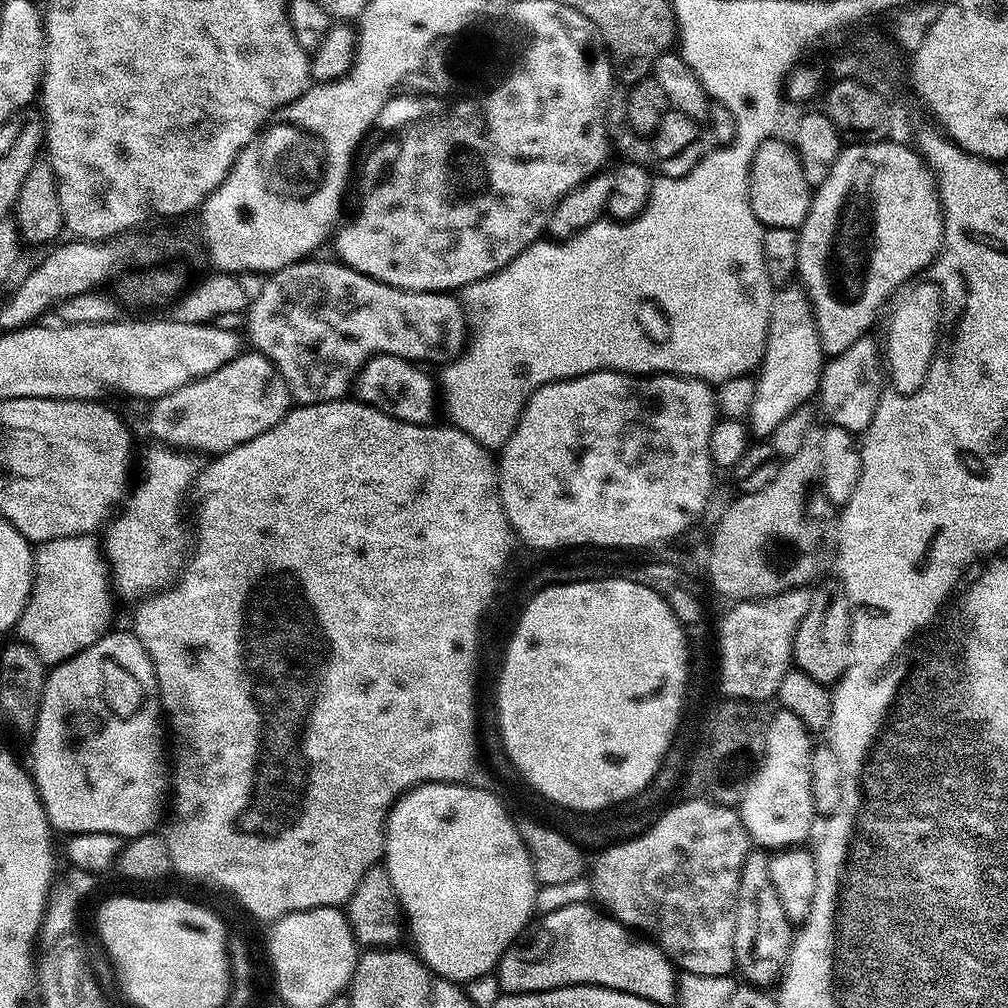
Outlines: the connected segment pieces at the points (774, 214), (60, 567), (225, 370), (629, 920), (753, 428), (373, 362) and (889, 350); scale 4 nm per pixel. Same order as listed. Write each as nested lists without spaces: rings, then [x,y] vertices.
[[[773,138],[762,142],[752,159],[752,165],[748,167],[748,197],[750,198],[750,210],[754,210],[754,218],[763,224],[765,228],[787,228],[799,229],[808,217],[808,211],[812,205],[813,185],[806,182],[806,174],[802,174],[802,162],[798,158],[795,147],[781,138]]]
[[[93,535],[48,539],[33,549],[31,598],[14,630],[23,643],[35,650],[45,667],[53,668],[108,634],[114,614],[113,601],[108,564]]]
[[[244,350],[214,374],[191,380],[186,386],[151,401],[149,408],[152,409],[148,412],[148,428],[152,431],[153,441],[189,454],[219,454],[229,452],[234,446],[242,446],[242,442],[250,442],[258,438],[258,434],[273,428],[289,412],[290,397],[286,382],[271,362],[260,352]]]
[[[711,798],[681,799],[680,804],[665,807],[656,820],[645,830],[641,836],[634,836],[631,840],[625,840],[622,844],[614,844],[610,848],[603,849],[596,861],[590,864],[590,879],[592,882],[592,895],[595,903],[613,920],[623,924],[629,930],[635,930],[643,934],[653,944],[657,944],[668,959],[680,972],[690,974],[710,974],[711,976],[727,976],[736,967],[734,958],[734,922],[736,921],[736,899],[740,889],[742,878],[742,862],[746,862],[750,851],[748,831],[744,829],[744,823],[740,821],[739,811],[727,804],[717,804]]]
[[[784,286],[775,293],[770,310],[768,337],[764,347],[764,359],[758,369],[758,379],[754,390],[754,406],[750,406],[746,417],[747,427],[756,438],[768,438],[780,423],[794,414],[803,404],[809,403],[820,391],[820,375],[824,372],[826,357],[816,329],[816,319],[812,313],[812,303],[808,301],[808,293],[800,286]]]
[[[372,356],[356,373],[355,399],[407,424],[432,424],[436,416],[438,388],[434,380],[432,385],[431,378],[420,368],[423,367],[400,356]]]
[[[932,280],[922,281],[913,283],[897,299],[899,302],[890,318],[884,341],[884,358],[891,370],[891,389],[904,396],[917,392],[925,381],[942,326],[943,300],[940,285]]]

